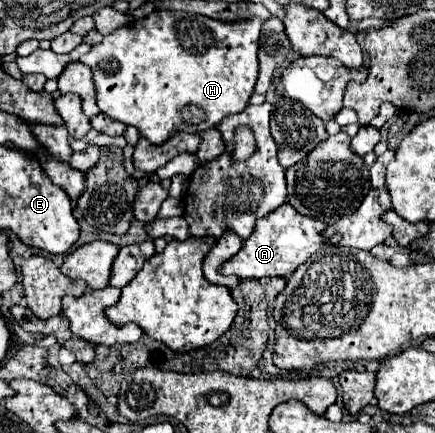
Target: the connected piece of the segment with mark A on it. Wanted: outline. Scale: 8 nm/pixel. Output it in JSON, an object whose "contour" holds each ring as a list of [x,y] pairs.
{"contour":[[[283,203],[275,211],[257,219],[251,237],[243,243],[241,251],[219,267],[223,275],[235,275],[237,279],[261,279],[261,277],[289,277],[293,269],[303,265],[323,245],[323,223],[299,215],[289,203]]]}

